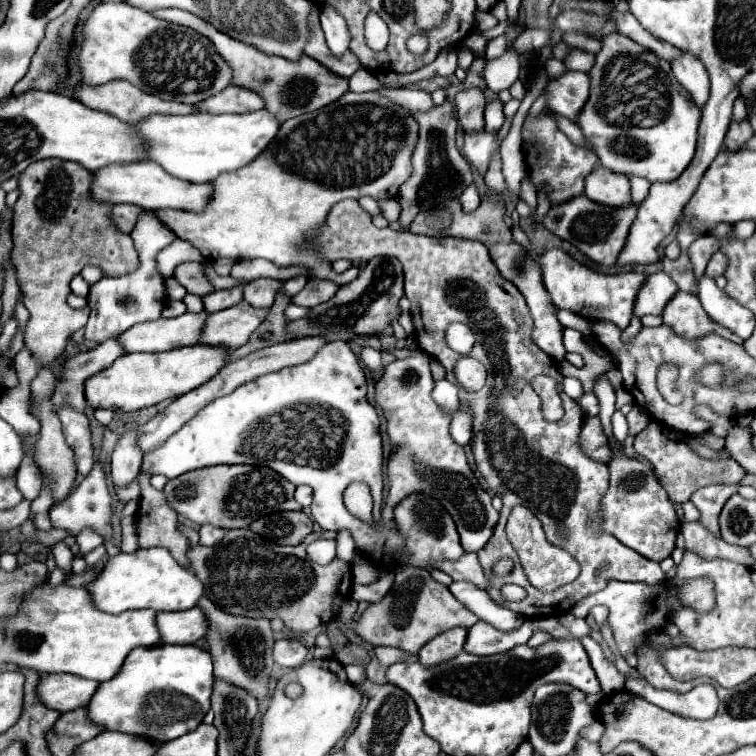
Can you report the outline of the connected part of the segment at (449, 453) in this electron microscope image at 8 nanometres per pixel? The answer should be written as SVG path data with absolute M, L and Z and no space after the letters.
M411 351L411 357L389 363L381 379L375 383L375 401L383 409L389 441L395 449L387 467L389 497L383 509L383 519L391 519L395 505L403 501L403 497L409 497L411 493L431 495L453 517L461 535L461 545L467 553L471 553L487 545L499 513L491 505L491 495L483 491L475 473L471 471L463 447L457 445L449 435L451 415L435 405L431 397L435 381L431 377L429 361L431 357L425 351Z

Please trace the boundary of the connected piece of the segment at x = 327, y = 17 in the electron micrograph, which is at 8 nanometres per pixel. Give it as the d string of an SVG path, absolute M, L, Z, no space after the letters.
M322 6L319 21L329 49L335 55L342 55L343 49L349 47L351 35L341 13L337 13L335 7Z

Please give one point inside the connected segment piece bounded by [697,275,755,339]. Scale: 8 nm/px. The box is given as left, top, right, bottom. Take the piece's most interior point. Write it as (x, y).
(725, 310)

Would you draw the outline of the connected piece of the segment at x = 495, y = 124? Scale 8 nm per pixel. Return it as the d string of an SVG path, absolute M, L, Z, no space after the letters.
M497 99L497 101L489 101L487 107L485 107L485 127L487 131L497 131L505 121L505 115L503 115L503 103Z

